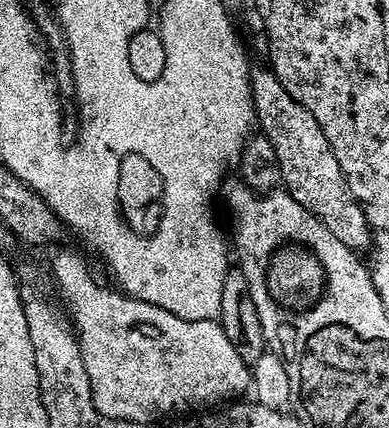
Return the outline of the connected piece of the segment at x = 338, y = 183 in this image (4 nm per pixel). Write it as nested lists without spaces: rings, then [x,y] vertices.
[[[255,67],[250,74],[252,98],[254,99],[254,115],[257,127],[276,152],[276,162],[281,172],[281,183],[285,191],[290,193],[304,210],[308,210],[344,246],[362,250],[371,243],[372,229],[366,220],[364,210],[354,200],[348,190],[344,174],[340,170],[340,162],[336,162],[336,154],[332,154],[332,146],[328,146],[328,138],[324,138],[324,130],[284,86],[276,78],[269,67]]]

